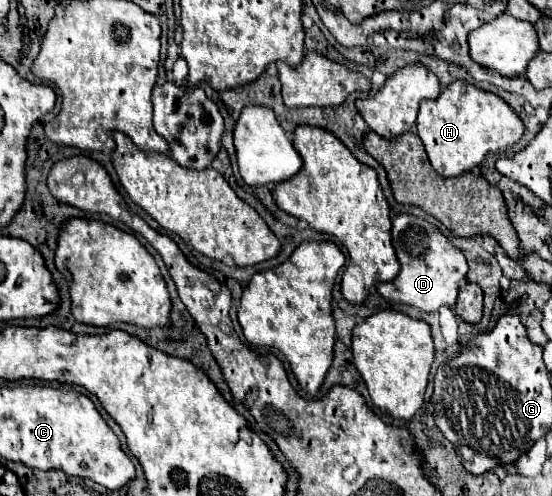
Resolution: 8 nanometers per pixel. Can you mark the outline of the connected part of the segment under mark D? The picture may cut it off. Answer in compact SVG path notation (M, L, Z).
M408 213L392 217L392 245L402 269L392 283L378 283L378 293L388 301L416 305L422 311L438 311L442 305L454 307L460 279L464 279L468 273L468 263L464 255L454 249L452 243L428 221L416 219Z

